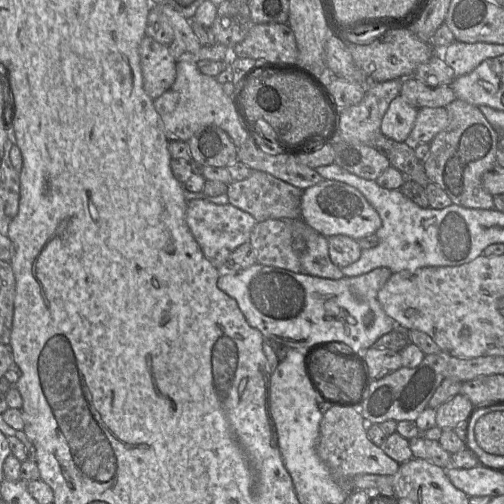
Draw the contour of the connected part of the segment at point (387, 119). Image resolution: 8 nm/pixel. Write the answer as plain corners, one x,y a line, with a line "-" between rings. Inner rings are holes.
397,96
383,116
380,132
395,141
408,142
418,110

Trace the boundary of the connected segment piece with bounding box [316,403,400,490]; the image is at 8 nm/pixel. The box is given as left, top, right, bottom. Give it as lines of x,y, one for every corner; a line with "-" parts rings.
332,403
332,406
323,413
316,452
341,487
353,490
352,479
356,476
363,474
394,475
399,469
399,463
369,440
367,425
359,408
343,407

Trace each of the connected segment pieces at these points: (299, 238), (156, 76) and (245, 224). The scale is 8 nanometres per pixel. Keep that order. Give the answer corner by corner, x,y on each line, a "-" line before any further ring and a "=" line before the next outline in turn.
302,218
293,219
292,247
301,263
301,273
331,280
345,277
330,259
327,237
309,226
=
147,35
141,40
139,56
144,91
155,100
173,85
177,61
168,46
=
193,199
187,201
186,223
205,257
222,271
222,266
231,252
249,241
251,231
257,221
251,214
230,203
218,205
200,199

